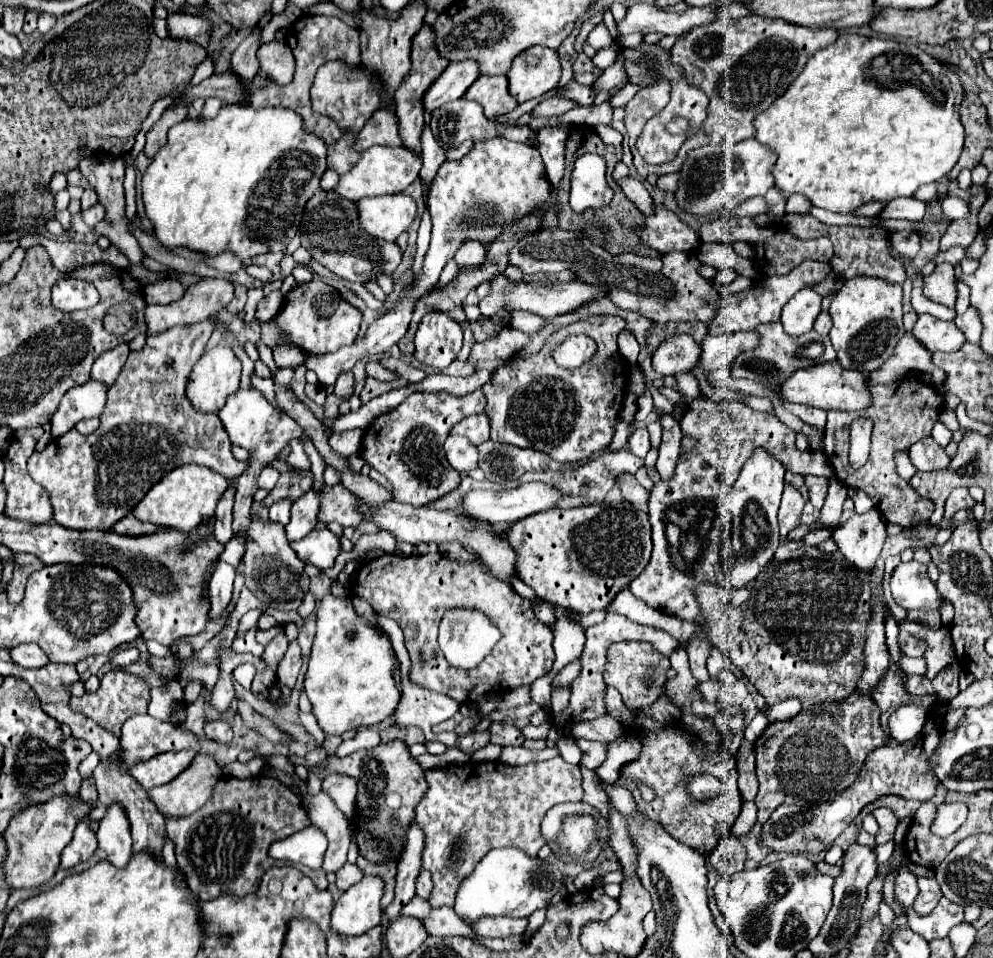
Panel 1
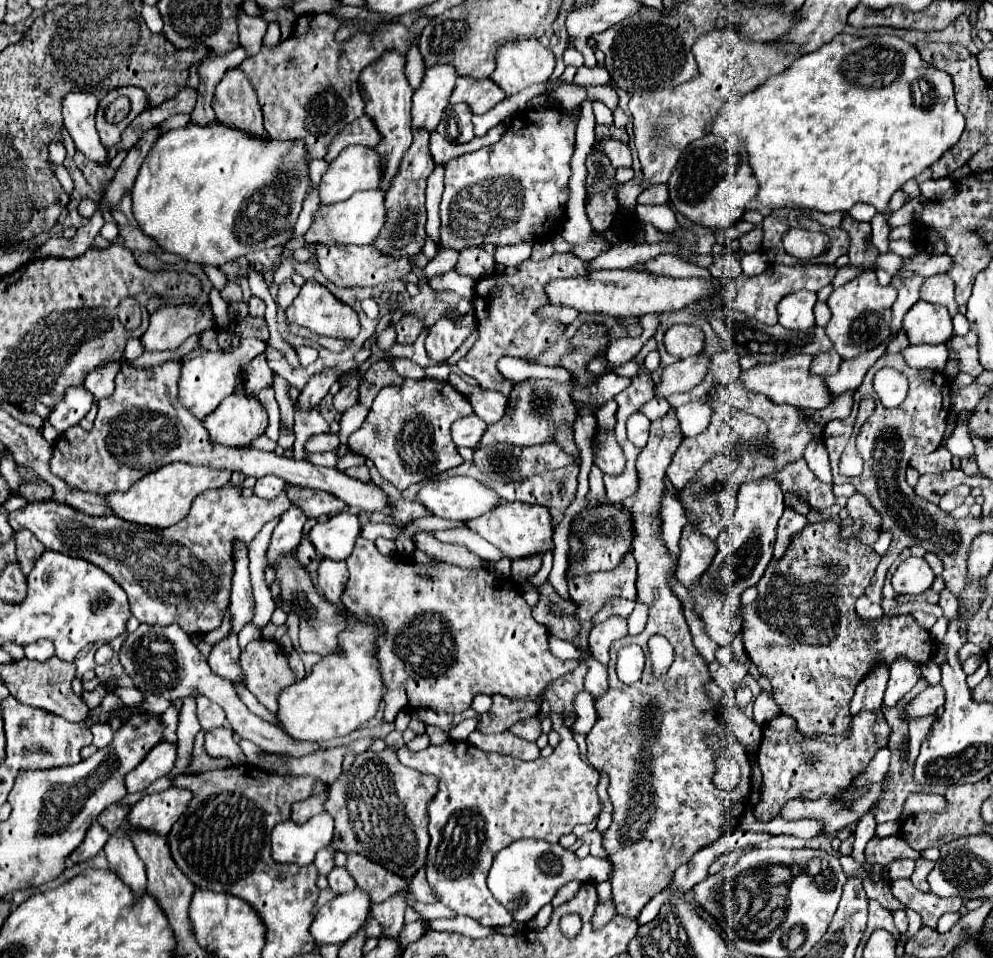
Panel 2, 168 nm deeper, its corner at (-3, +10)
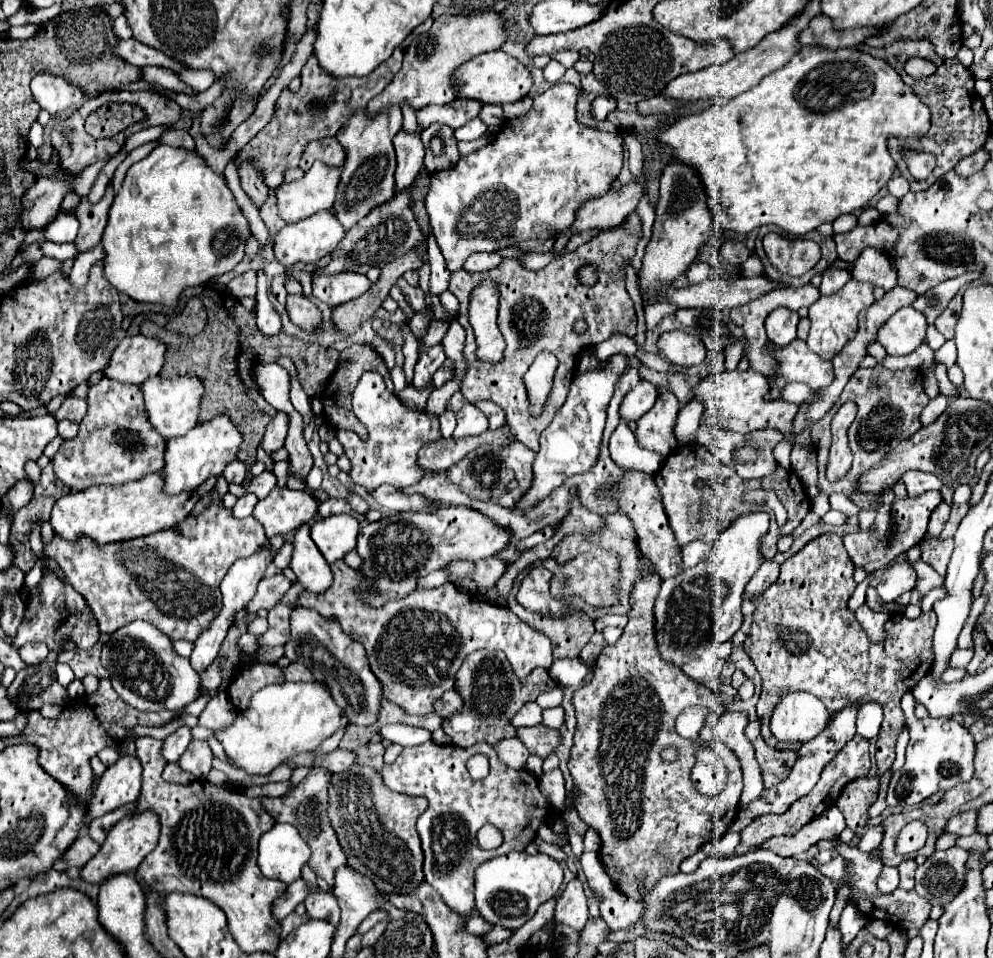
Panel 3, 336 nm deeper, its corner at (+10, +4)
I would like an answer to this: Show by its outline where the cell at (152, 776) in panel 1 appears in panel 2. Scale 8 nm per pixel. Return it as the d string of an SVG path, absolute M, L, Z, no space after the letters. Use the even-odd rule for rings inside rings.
M161 742L157 746L151 748L151 752L141 760L141 764L137 764L127 776L125 776L125 786L129 794L135 792L143 792L151 782L155 782L157 778L165 776L177 758L177 746Z

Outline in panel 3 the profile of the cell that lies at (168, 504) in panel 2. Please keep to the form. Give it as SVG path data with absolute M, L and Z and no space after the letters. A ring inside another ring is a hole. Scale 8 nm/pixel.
M148 474L146 478L128 482L126 486L120 488L92 486L82 492L70 492L60 500L56 500L50 512L50 524L54 532L66 540L74 540L80 534L86 534L88 538L100 544L132 540L182 522L214 486L216 486L216 478L208 478L208 482L204 482L200 488L192 492L166 494L162 474Z

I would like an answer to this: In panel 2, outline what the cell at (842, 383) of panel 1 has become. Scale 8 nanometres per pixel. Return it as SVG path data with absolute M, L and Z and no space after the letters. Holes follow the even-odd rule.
M801 354L801 356L791 356L791 358L785 358L785 360L771 362L771 364L757 364L755 368L741 372L739 382L743 384L745 390L755 392L755 394L763 394L775 404L791 404L791 406L797 406L797 408L821 410L831 402L831 398L829 398L829 390L825 386L823 376L813 376L809 372L811 360L813 360L811 356Z

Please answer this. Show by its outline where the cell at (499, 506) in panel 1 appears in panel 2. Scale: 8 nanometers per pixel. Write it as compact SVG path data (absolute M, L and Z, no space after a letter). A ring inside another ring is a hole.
M467 476L429 482L417 492L415 500L433 516L447 520L469 520L481 516L499 502L491 488Z

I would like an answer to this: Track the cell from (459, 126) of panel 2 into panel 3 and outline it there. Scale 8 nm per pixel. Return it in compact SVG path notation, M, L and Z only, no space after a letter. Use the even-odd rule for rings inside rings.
M430 124L422 130L422 142L424 142L424 166L430 172L448 170L460 160L460 152L456 148L454 130L444 124Z

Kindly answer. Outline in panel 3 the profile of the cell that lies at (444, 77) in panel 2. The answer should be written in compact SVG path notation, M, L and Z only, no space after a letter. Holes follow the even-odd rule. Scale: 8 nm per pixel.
M404 128L394 136L394 148L396 148L396 158L398 158L398 168L396 168L396 190L404 190L412 186L418 170L422 168L424 160L424 146L420 138L422 128L414 132L406 132Z

